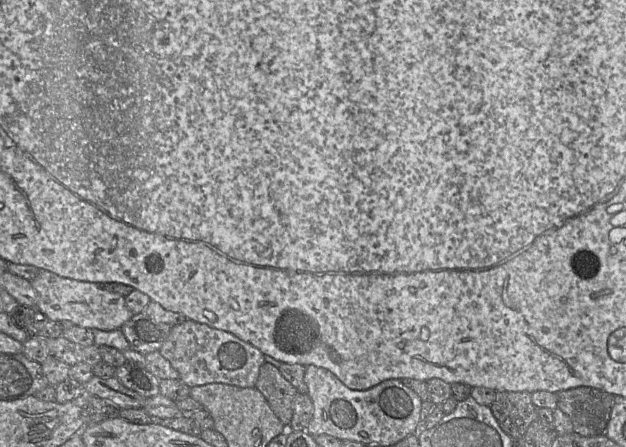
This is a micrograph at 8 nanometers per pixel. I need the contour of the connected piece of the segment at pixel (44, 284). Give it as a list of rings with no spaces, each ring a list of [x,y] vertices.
[[[40,270],[30,283],[37,292],[36,307],[52,321],[69,321],[85,329],[110,332],[120,330],[133,316],[125,298],[108,291],[103,284],[65,278],[47,270]]]

